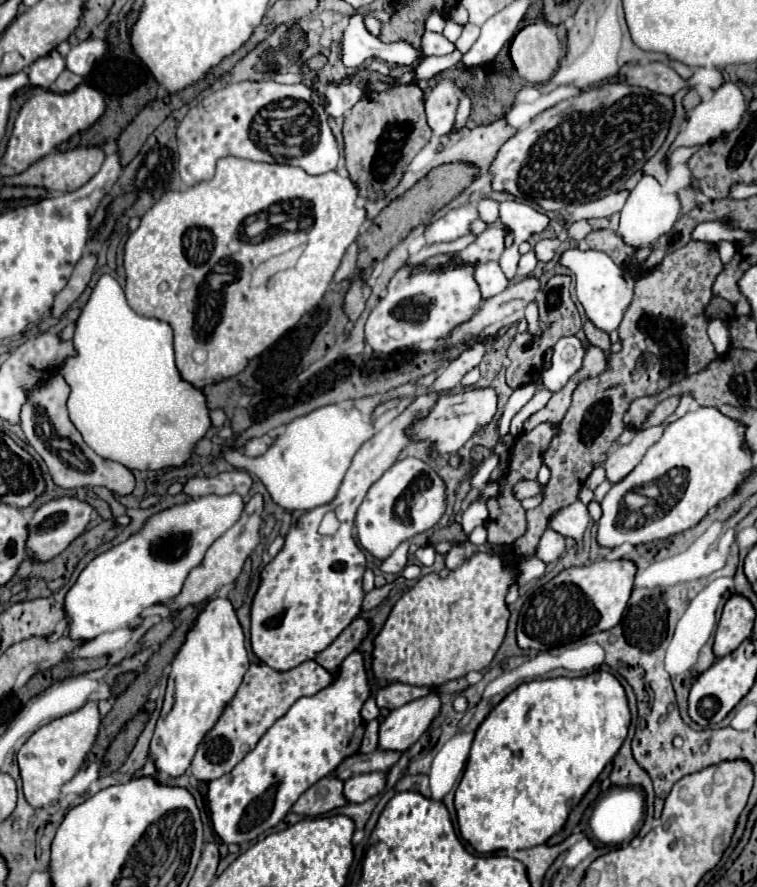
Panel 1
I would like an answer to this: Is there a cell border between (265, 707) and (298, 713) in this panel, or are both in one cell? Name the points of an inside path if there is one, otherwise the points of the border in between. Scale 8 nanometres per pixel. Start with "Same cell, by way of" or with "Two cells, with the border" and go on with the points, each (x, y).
Two cells, with the border (255, 746), (263, 737), (263, 734), (279, 718), (282, 718), (299, 698), (314, 696), (317, 692), (327, 688), (327, 686)

